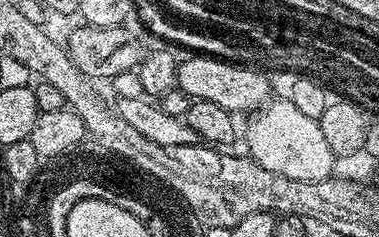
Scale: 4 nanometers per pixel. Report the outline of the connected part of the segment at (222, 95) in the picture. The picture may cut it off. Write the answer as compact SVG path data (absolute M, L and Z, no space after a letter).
M192 53L189 59L181 58L176 69L176 86L184 91L192 100L214 101L214 105L222 105L222 109L239 113L248 111L255 113L269 102L268 79L263 70L252 65L241 65L227 59L217 59L203 53Z

